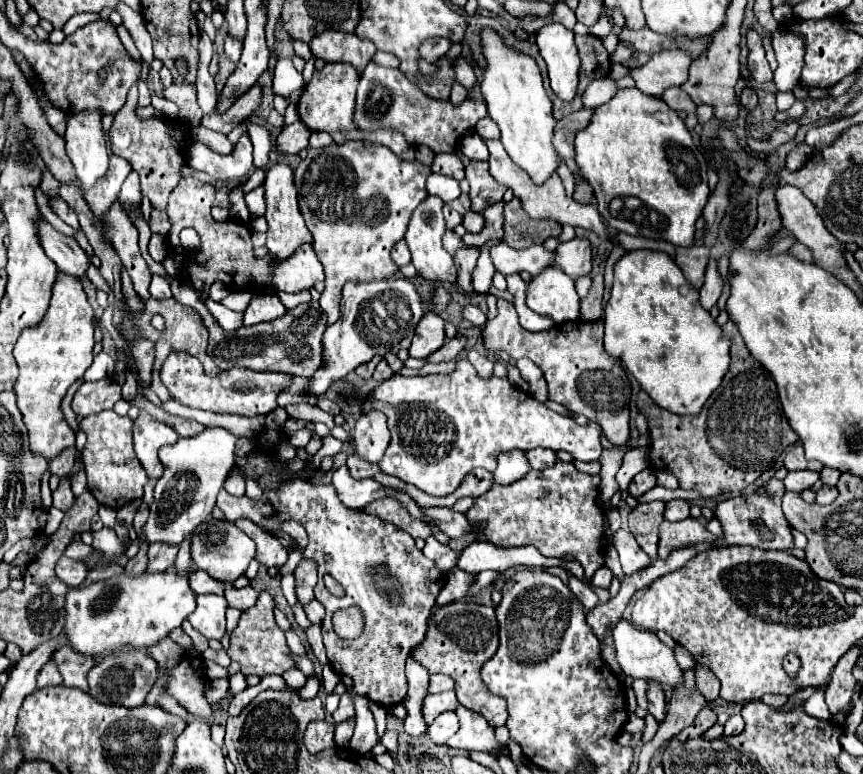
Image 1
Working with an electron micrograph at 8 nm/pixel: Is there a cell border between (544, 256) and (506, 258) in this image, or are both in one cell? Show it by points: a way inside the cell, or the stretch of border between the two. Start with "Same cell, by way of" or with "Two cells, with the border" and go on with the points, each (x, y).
Same cell, by way of (525, 258)

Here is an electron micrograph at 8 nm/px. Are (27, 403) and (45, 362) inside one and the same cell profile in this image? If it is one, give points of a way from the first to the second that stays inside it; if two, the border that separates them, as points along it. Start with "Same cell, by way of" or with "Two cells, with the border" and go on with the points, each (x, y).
Same cell, by way of (38, 383)

